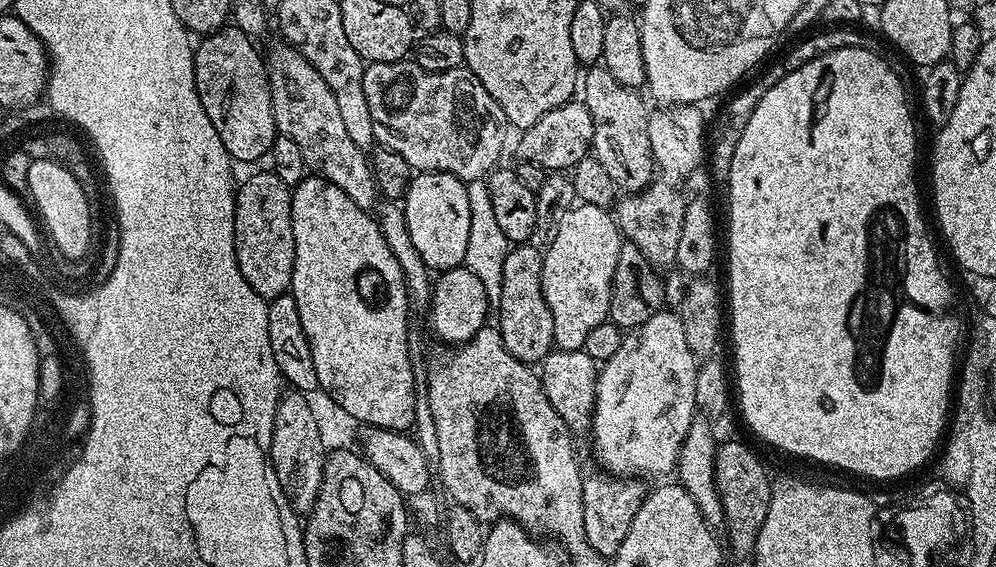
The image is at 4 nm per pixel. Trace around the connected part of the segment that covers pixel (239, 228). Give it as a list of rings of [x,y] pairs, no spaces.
[[[271,170],[256,172],[244,185],[236,188],[234,210],[234,242],[242,278],[254,286],[263,300],[270,301],[291,289],[294,274],[294,226],[292,225],[292,188]]]

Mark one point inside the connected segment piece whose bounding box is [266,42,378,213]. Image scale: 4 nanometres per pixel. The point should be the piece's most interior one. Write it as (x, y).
(304, 109)

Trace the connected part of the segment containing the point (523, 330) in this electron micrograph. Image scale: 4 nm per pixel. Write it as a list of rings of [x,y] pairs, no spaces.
[[[525,242],[509,247],[506,263],[502,266],[502,298],[498,305],[500,321],[498,327],[502,334],[502,342],[514,358],[529,366],[539,365],[554,350],[554,318],[550,306],[546,306],[546,298],[542,294],[542,262],[543,251],[535,243]]]

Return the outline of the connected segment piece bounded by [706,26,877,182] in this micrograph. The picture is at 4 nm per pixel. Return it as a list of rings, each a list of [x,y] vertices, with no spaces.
[[[828,26],[825,29],[825,32],[813,31],[811,34],[805,35],[801,39],[805,40],[801,44],[794,45],[781,60],[774,61],[775,59],[773,59],[763,69],[765,72],[757,80],[749,79],[747,81],[747,84],[749,83],[748,88],[741,87],[739,91],[732,94],[737,94],[737,96],[729,95],[727,97],[727,100],[729,99],[728,105],[725,106],[724,113],[721,114],[720,121],[716,124],[716,129],[713,132],[711,129],[706,136],[706,152],[710,157],[710,164],[712,160],[712,176],[714,179],[720,180],[720,182],[727,181],[728,175],[730,174],[730,162],[734,162],[734,150],[738,147],[738,142],[742,139],[742,130],[746,130],[746,122],[750,122],[750,114],[754,110],[754,106],[758,106],[758,102],[762,102],[762,94],[766,94],[766,90],[770,90],[770,86],[774,86],[774,82],[778,82],[788,72],[798,70],[798,66],[802,66],[806,62],[810,62],[830,50],[842,50],[843,48],[875,49],[877,47],[874,37],[867,36],[864,32],[856,32],[860,30],[857,30],[855,27]]]

